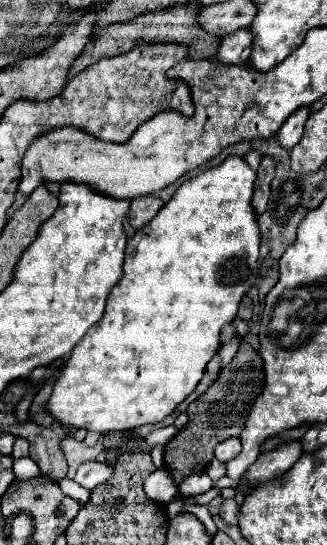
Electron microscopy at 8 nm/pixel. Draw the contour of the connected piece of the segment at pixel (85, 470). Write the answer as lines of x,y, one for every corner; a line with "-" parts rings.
88,461
88,463
82,463
76,471
76,477
74,481
80,483
82,487
86,489
94,489
96,485
104,483
106,479
110,479
114,473
114,469
106,463
98,463
98,461

